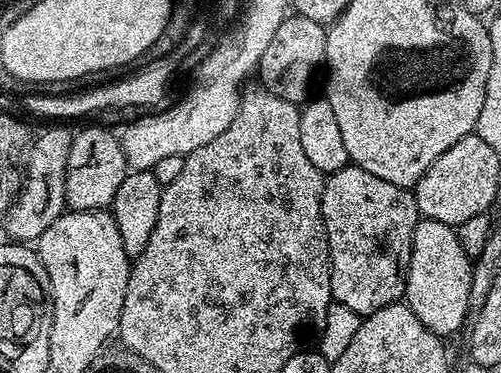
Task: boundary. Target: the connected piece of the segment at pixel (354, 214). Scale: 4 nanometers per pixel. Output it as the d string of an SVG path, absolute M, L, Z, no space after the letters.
M353 163L329 174L322 183L322 218L330 248L330 296L348 311L356 311L365 319L376 311L395 304L406 288L406 264L410 262L412 235L420 214L413 192L405 185L376 179Z

